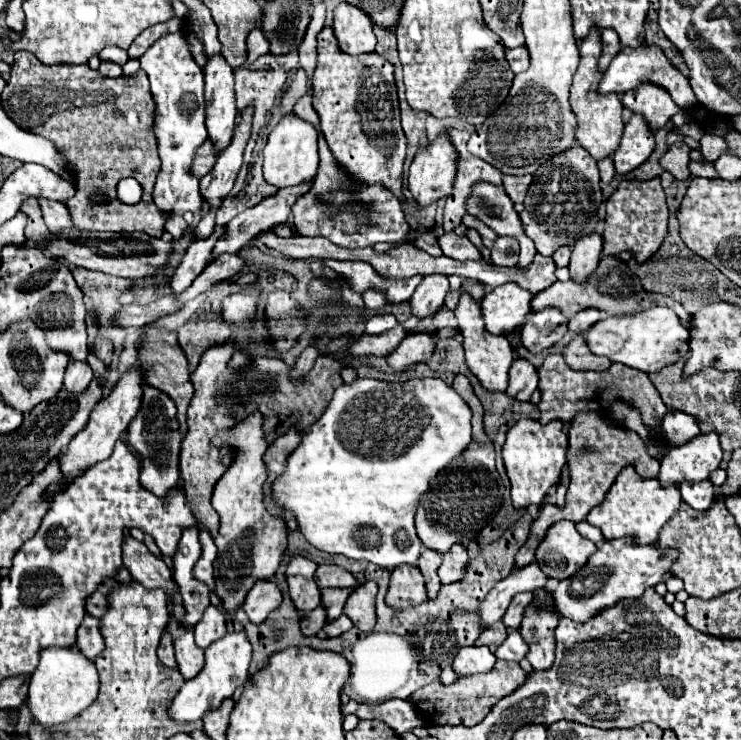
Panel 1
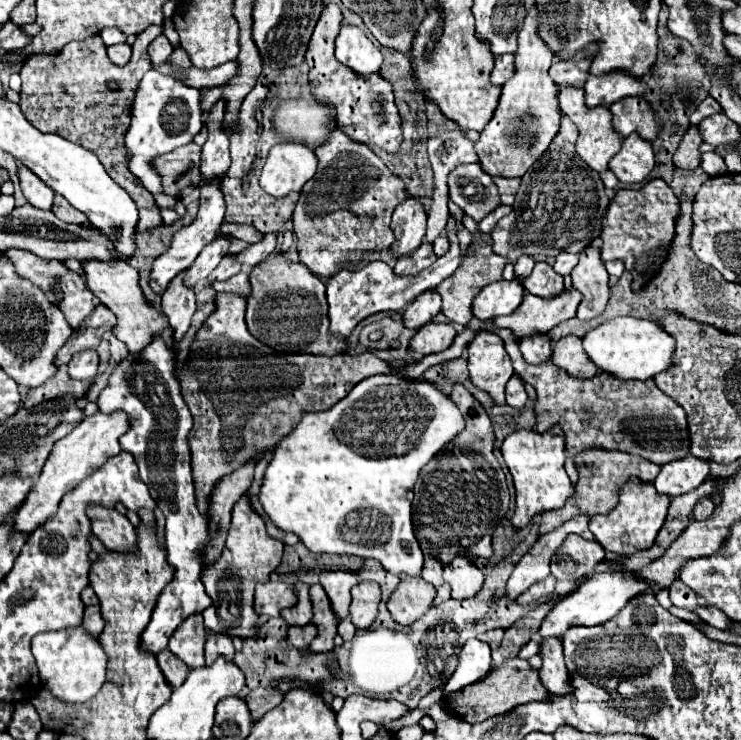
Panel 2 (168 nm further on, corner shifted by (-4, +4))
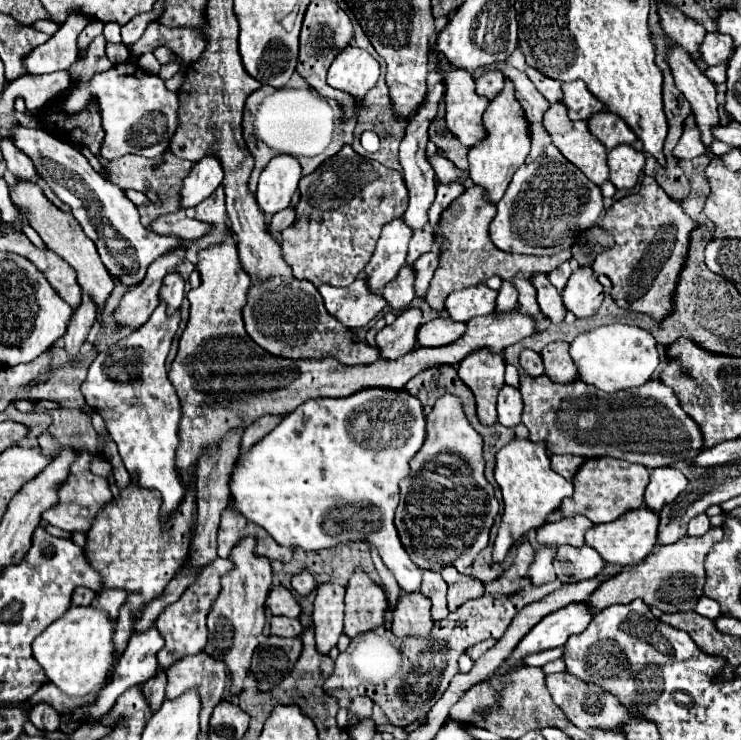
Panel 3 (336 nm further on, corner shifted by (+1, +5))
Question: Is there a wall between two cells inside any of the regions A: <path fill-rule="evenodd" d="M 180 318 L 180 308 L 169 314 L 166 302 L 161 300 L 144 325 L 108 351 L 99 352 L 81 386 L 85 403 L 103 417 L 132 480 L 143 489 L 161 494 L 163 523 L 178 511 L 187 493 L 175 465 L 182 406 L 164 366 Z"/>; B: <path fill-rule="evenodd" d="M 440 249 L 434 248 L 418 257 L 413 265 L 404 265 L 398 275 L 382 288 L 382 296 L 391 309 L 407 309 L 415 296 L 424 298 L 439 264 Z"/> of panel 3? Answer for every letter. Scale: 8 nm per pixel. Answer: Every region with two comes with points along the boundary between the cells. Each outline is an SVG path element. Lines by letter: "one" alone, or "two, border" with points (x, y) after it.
A: one
B: two, border (413, 265), (412, 267), (415, 270), (413, 282), (415, 295)

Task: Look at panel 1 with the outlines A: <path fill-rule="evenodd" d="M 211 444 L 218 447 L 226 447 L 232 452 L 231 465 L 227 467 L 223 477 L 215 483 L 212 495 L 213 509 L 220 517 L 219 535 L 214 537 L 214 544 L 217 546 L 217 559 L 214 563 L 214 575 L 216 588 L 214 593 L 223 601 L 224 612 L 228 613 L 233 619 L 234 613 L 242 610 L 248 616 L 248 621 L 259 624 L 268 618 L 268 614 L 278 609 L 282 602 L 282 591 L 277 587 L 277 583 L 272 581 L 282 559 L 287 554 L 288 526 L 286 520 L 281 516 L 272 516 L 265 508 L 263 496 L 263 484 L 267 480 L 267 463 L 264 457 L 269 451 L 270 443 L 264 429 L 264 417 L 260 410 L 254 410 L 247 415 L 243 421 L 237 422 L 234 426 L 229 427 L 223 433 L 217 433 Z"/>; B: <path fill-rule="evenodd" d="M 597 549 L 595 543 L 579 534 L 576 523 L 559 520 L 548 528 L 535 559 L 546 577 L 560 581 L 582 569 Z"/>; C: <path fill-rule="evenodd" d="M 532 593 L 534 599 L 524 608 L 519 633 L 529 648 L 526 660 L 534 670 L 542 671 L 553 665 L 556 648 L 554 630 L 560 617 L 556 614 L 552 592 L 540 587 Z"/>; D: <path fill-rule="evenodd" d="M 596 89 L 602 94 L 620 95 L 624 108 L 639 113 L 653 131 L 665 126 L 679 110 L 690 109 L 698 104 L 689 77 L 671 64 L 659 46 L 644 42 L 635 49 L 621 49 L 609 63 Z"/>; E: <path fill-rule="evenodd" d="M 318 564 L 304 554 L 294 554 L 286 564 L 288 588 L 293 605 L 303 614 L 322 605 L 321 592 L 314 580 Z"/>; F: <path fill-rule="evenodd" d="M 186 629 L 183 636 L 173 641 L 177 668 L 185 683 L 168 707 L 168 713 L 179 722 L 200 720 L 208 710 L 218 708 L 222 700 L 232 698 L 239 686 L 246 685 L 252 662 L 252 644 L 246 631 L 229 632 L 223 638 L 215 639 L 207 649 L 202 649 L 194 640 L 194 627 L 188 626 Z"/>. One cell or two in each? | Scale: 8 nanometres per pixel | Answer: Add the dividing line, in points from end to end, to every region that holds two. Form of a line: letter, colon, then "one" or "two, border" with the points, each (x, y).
A: two, border (271, 579), (260, 578), (245, 594), (239, 606), (240, 609)
B: one
C: one
D: two, border (620, 95), (641, 82), (652, 81), (660, 85), (669, 94), (671, 99), (682, 108)
E: one
F: two, border (204, 649), (204, 663), (202, 667), (193, 677), (185, 681)

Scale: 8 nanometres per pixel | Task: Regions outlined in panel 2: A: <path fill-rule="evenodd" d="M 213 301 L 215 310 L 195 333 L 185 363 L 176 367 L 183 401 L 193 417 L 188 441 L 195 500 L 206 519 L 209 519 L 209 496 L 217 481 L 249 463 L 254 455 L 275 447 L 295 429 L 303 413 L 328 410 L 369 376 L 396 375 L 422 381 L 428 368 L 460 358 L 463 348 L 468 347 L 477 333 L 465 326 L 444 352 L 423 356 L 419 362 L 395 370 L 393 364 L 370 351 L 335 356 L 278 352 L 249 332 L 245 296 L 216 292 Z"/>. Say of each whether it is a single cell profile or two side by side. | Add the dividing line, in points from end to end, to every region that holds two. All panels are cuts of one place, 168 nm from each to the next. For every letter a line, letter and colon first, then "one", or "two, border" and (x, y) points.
A: one

